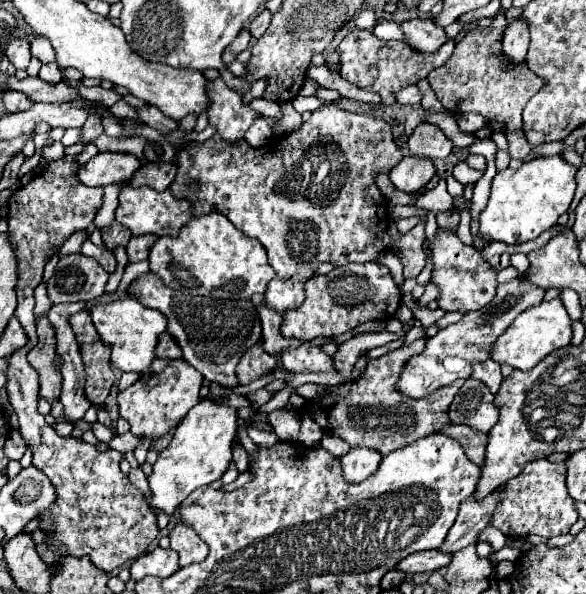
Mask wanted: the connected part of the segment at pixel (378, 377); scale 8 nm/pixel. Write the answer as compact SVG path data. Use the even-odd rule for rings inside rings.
M420 337L378 359L368 359L360 379L326 389L320 399L304 401L300 413L316 419L316 423L324 431L336 433L338 437L348 441L350 447L368 447L380 451L382 455L388 455L426 435L440 431L444 425L450 423L448 405L452 403L458 389L462 387L460 381L454 381L452 385L446 385L444 389L438 389L436 393L430 393L428 397L422 399L404 397L394 387L396 377L400 377L400 371L404 367L404 361L408 361L408 357L414 357L414 353L422 353L424 345L426 345L426 337Z

